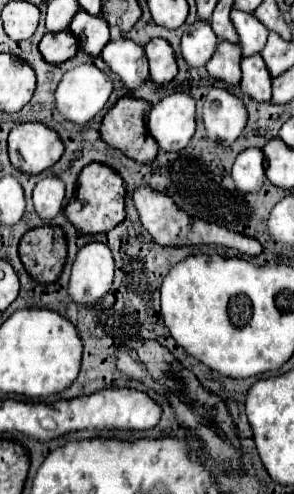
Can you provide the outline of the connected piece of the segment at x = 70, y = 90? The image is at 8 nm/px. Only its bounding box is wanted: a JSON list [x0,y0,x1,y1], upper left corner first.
[56,65,112,127]

